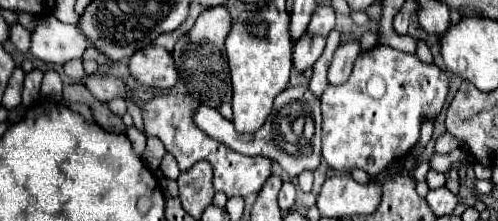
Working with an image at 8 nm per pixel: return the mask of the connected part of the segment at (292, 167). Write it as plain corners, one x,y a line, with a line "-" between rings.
289,86
285,88
273,104
273,112
267,116
265,124
255,134
239,134
233,124
225,120
215,108
199,104
193,112
193,120
197,128
201,128
207,136
227,144
235,152
247,156
269,156
289,174
299,176
303,170
315,170
321,160
321,108
319,100
305,86

